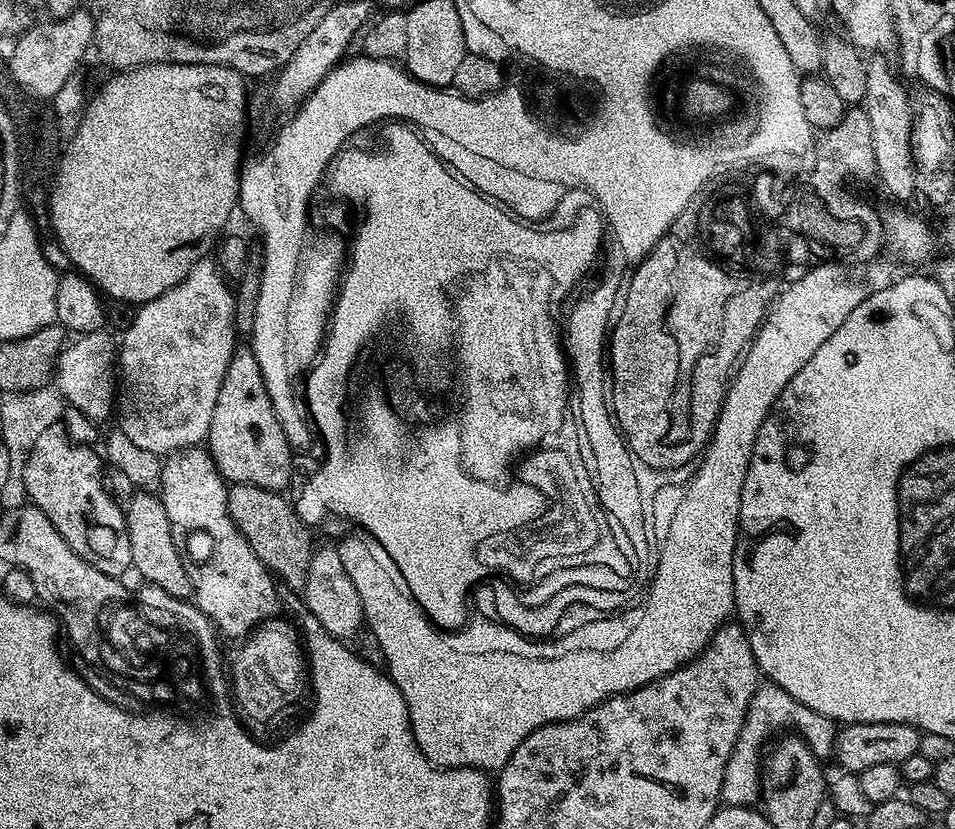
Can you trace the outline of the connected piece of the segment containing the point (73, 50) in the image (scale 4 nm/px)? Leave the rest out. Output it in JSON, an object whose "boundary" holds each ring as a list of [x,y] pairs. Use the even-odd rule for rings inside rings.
{"boundary":[[[77,10],[64,19],[49,19],[49,24],[33,23],[15,37],[14,54],[6,60],[9,72],[20,77],[23,83],[36,93],[53,93],[57,97],[63,93],[68,79],[76,72],[76,67],[94,44],[97,17],[85,10]]]}

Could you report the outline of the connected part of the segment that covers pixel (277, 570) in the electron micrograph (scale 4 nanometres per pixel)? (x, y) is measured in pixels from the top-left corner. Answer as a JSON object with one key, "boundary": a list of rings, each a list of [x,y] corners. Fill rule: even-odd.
{"boundary":[[[233,484],[228,489],[228,513],[254,554],[265,564],[277,581],[303,589],[310,558],[314,551],[313,534],[290,506],[287,495],[271,492],[262,486]]]}

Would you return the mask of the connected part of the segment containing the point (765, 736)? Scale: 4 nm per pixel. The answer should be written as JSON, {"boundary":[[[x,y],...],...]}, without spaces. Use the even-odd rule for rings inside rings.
{"boundary":[[[761,683],[757,687],[756,693],[750,698],[750,706],[746,710],[746,718],[740,731],[740,737],[734,746],[730,762],[726,764],[726,774],[722,778],[720,798],[727,807],[746,808],[755,805],[761,799],[762,749],[773,737],[785,730],[791,730],[795,735],[801,736],[812,747],[812,753],[818,758],[833,755],[838,731],[834,721],[802,706],[802,702],[790,698],[790,694],[786,694],[786,690],[782,690],[776,684]]]}

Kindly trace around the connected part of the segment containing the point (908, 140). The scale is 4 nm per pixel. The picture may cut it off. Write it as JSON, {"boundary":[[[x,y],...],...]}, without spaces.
{"boundary":[[[873,55],[866,63],[866,94],[862,103],[866,118],[870,118],[870,134],[874,138],[875,179],[896,200],[908,200],[917,195],[915,164],[912,157],[912,100],[900,85],[901,77],[883,60],[883,55]]]}

